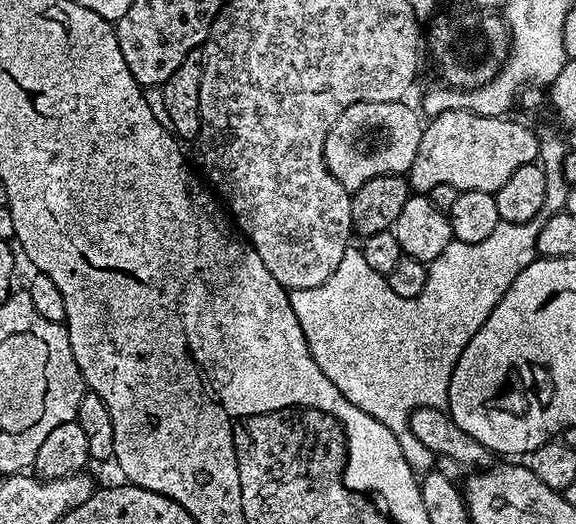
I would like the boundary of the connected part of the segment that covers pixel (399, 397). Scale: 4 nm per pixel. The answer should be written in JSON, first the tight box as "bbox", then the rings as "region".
{"bbox":[289,218,543,474],"region":[[[536,218],[524,224],[500,223],[489,238],[482,242],[461,242],[452,239],[441,254],[427,265],[427,281],[425,290],[417,298],[400,298],[389,290],[386,276],[377,274],[365,263],[362,247],[348,246],[337,270],[329,274],[321,286],[308,288],[292,288],[289,295],[293,314],[297,314],[297,322],[301,326],[301,334],[305,334],[305,342],[311,351],[311,357],[321,366],[321,374],[353,402],[369,418],[377,418],[381,426],[389,426],[393,430],[393,438],[401,446],[401,454],[405,454],[405,462],[417,474],[426,474],[436,467],[437,457],[424,446],[411,429],[411,412],[418,408],[446,409],[449,398],[449,382],[453,378],[453,370],[473,334],[485,326],[485,318],[493,314],[493,310],[505,298],[509,286],[537,259],[535,247],[537,234],[541,230],[543,220]]]}

